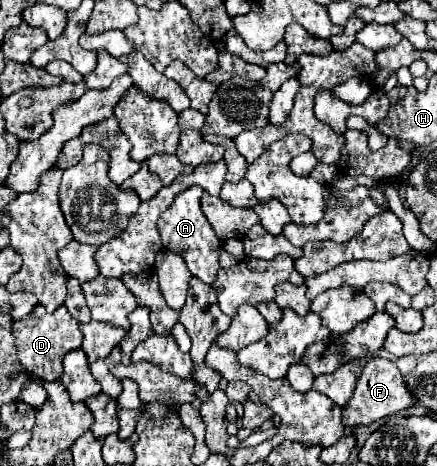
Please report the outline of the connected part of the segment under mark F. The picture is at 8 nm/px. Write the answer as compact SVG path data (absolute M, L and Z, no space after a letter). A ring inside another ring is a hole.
M373 357L367 361L357 387L355 387L355 395L351 397L351 401L343 407L343 425L345 427L355 427L355 425L371 425L377 419L385 417L385 415L393 415L401 409L407 409L413 405L413 397L411 393L405 389L405 383L397 373L387 371L387 369L395 369L395 363L383 357Z

